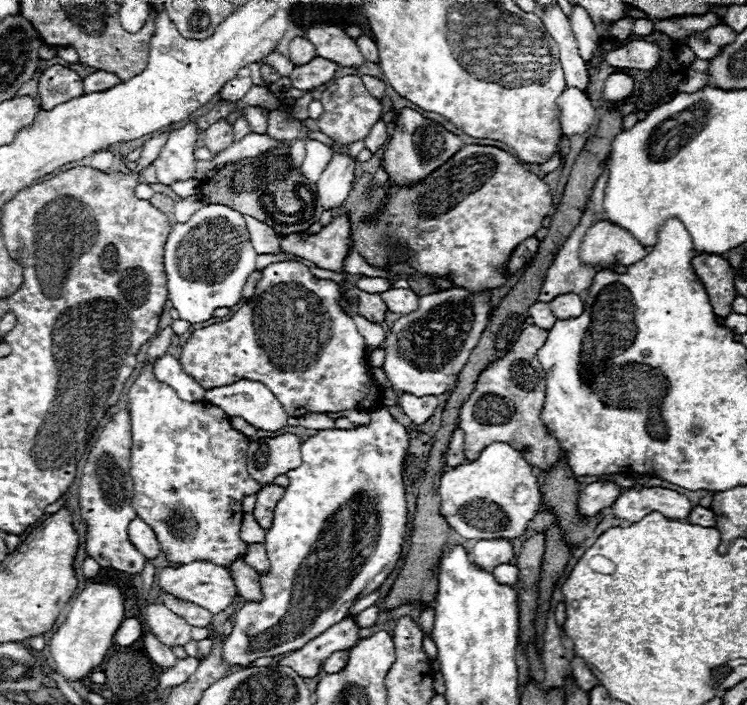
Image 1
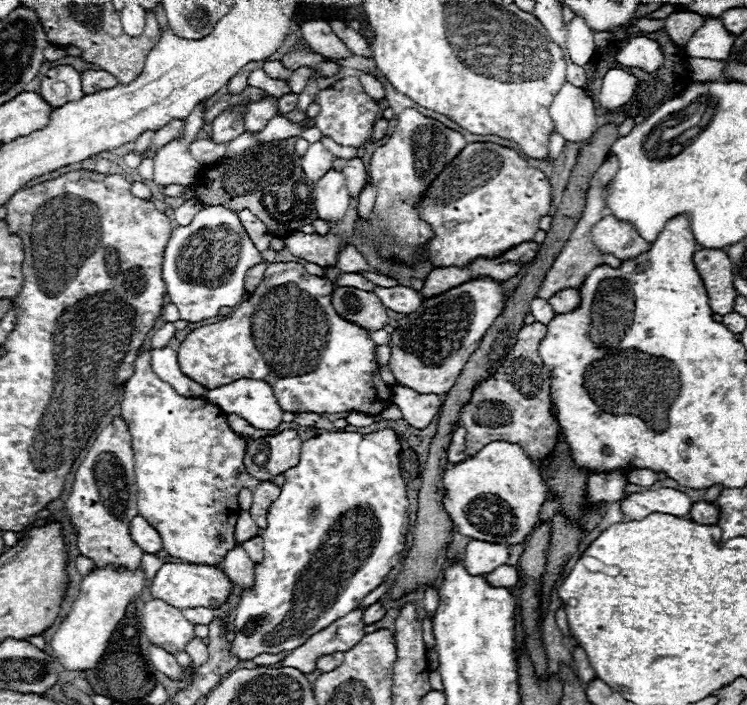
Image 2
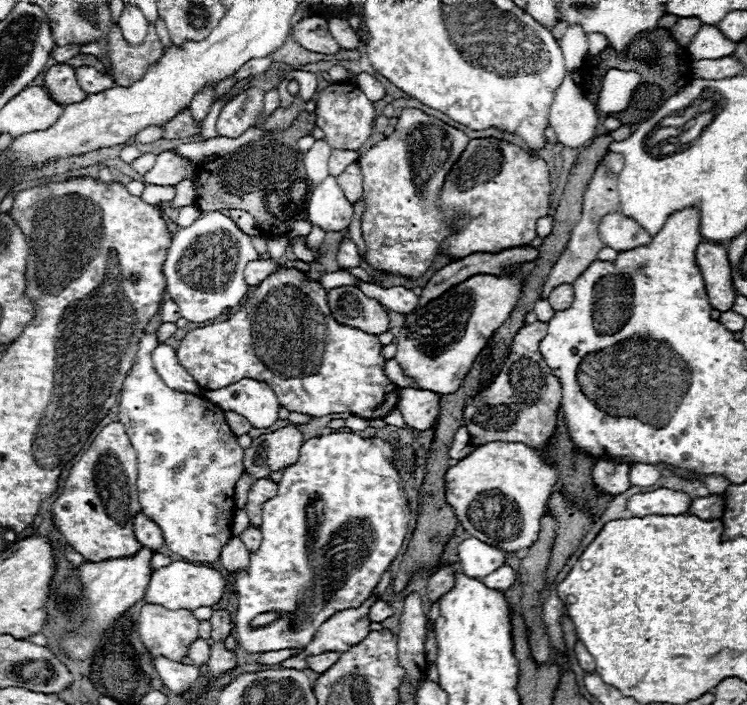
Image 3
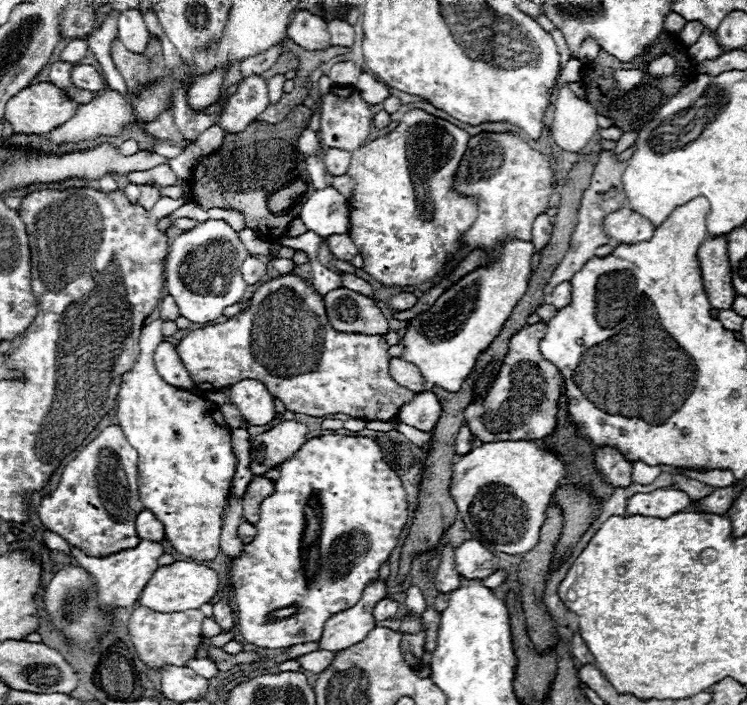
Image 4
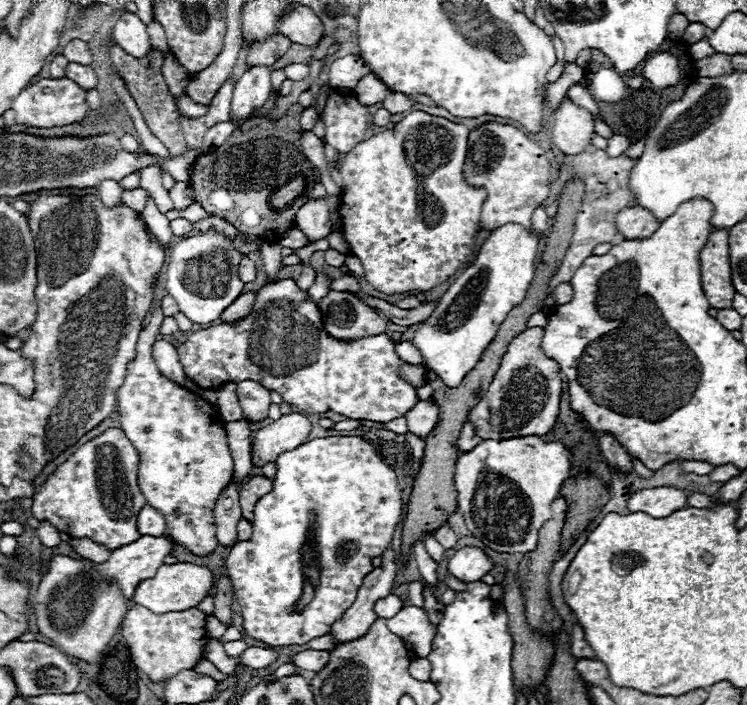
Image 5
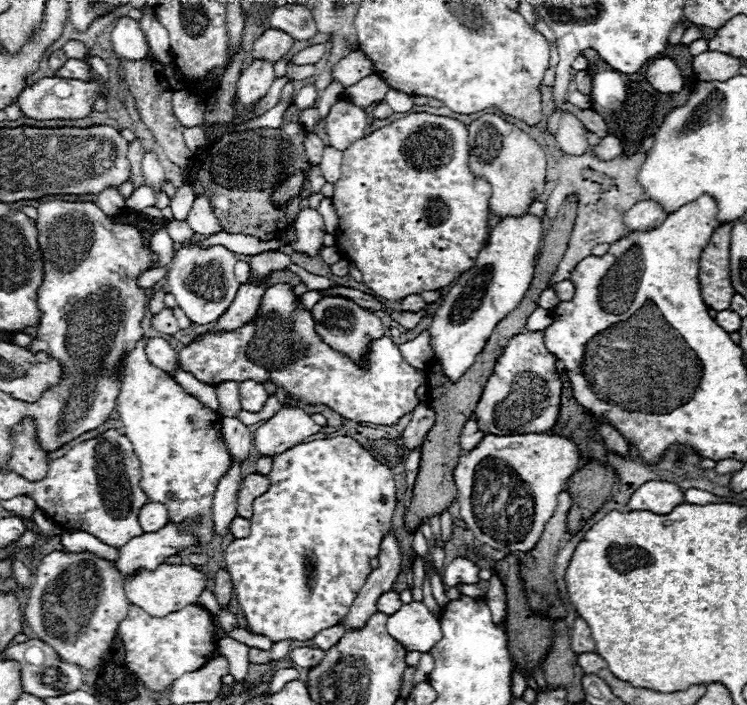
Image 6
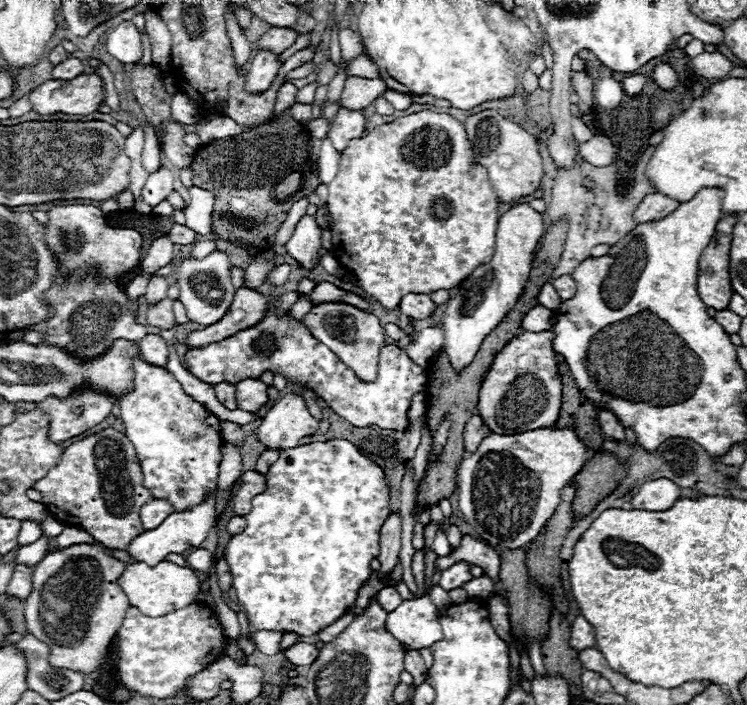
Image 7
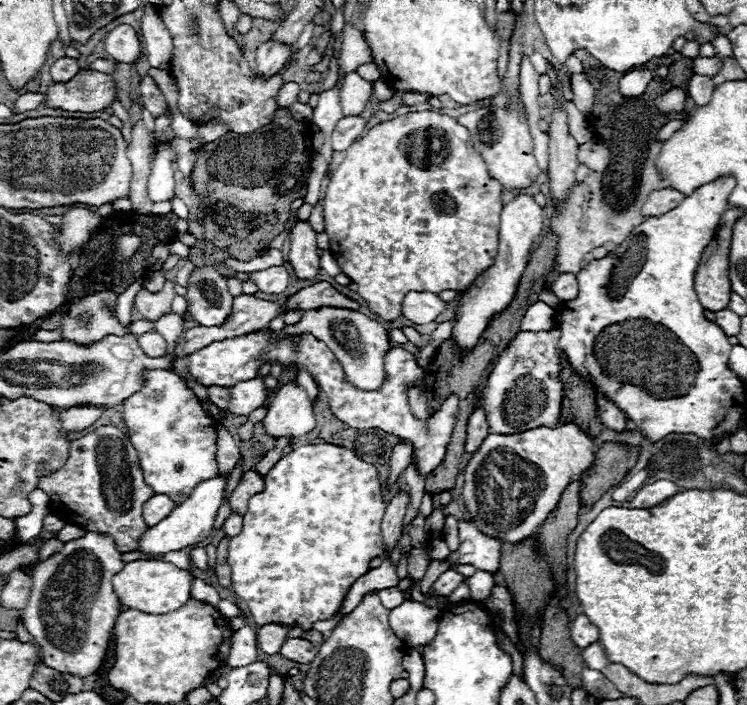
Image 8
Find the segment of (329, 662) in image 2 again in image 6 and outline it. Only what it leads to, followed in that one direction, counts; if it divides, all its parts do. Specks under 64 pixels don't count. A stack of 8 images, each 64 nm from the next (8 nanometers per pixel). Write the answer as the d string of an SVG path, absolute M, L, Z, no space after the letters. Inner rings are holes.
M302 646L302 648L294 648L290 652L290 658L296 666L302 666L302 668L312 668L312 666L318 666L320 660L324 658L324 650L320 648L310 648L310 646Z

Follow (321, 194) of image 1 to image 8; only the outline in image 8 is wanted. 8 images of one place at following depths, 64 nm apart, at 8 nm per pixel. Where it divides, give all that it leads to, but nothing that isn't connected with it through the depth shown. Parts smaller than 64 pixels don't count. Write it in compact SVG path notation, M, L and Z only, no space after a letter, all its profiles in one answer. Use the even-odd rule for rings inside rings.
M298 222L292 230L288 262L298 280L312 280L320 268L320 256L316 246L316 232L308 222Z

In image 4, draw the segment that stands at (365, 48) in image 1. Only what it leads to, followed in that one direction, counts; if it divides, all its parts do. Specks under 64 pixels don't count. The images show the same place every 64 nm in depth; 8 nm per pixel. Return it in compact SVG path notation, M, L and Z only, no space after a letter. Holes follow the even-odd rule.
M331 20L328 22L330 43L333 46L352 46L354 42L354 28L344 20Z

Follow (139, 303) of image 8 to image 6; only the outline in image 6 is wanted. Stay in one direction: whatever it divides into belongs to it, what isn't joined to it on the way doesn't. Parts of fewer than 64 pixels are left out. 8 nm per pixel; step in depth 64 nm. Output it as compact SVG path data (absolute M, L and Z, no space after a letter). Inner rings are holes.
M162 308L158 314L152 316L150 324L152 324L152 328L156 328L156 330L160 330L164 334L178 332L178 324L176 324L176 318L172 314L172 308Z

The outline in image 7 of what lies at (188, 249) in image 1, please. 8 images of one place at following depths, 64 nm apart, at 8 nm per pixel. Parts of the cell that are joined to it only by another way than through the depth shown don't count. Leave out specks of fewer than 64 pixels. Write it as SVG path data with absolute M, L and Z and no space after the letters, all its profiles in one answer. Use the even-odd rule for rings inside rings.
M212 252L204 260L196 258L182 260L178 266L176 282L180 284L180 300L188 312L188 318L202 326L220 322L222 314L226 314L226 310L230 308L236 292L230 282L230 258L224 252Z

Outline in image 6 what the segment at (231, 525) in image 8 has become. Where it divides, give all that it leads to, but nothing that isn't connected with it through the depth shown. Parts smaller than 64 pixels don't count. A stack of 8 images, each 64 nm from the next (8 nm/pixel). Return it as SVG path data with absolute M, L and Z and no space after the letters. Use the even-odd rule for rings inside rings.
M236 516L234 522L230 524L230 532L234 534L234 538L244 538L244 536L248 536L248 532L250 532L250 522L248 522L246 518Z

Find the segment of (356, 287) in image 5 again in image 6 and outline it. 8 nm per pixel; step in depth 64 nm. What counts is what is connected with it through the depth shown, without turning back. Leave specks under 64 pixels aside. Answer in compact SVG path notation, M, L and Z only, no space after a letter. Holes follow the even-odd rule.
M294 266L294 268L296 268L296 274L300 276L300 282L306 286L306 290L324 290L324 288L336 286L332 280L328 280L324 276L314 276L314 274L298 268L298 266Z

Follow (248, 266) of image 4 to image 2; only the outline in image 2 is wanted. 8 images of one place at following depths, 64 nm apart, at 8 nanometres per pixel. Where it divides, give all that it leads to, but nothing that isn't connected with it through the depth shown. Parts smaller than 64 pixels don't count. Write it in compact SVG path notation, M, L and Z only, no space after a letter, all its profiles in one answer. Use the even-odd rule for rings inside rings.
M260 262L258 266L252 266L248 272L246 272L246 290L248 292L254 292L258 288L258 284L262 282L264 278L264 272L268 268L268 262Z

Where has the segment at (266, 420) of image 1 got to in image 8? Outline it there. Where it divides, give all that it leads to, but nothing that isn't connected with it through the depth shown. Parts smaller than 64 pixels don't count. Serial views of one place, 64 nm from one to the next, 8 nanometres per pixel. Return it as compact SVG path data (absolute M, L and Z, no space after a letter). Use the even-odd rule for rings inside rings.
M262 378L238 382L236 386L230 388L230 404L226 410L236 416L248 416L250 412L254 412L264 404L266 394L268 392Z

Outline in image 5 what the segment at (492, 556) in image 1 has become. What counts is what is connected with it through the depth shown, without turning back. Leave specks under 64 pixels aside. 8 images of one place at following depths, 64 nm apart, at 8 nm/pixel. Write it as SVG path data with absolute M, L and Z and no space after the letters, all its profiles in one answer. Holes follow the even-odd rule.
M462 548L448 560L448 574L462 582L482 580L492 568L492 560L480 548Z

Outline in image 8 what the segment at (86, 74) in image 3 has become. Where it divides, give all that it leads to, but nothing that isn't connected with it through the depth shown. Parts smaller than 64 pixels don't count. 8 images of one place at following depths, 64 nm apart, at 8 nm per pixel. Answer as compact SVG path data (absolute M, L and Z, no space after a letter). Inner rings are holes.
M58 58L52 66L50 66L50 74L52 74L52 80L54 82L68 82L70 78L74 78L74 74L78 74L80 66L78 66L78 60L76 58Z

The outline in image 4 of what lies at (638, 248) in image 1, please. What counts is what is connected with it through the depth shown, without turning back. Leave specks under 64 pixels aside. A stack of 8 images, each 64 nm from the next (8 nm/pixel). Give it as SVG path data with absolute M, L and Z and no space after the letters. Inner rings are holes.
M628 208L616 210L606 218L606 232L620 244L636 244L650 240L654 230L656 226L650 220L634 214L634 210Z

